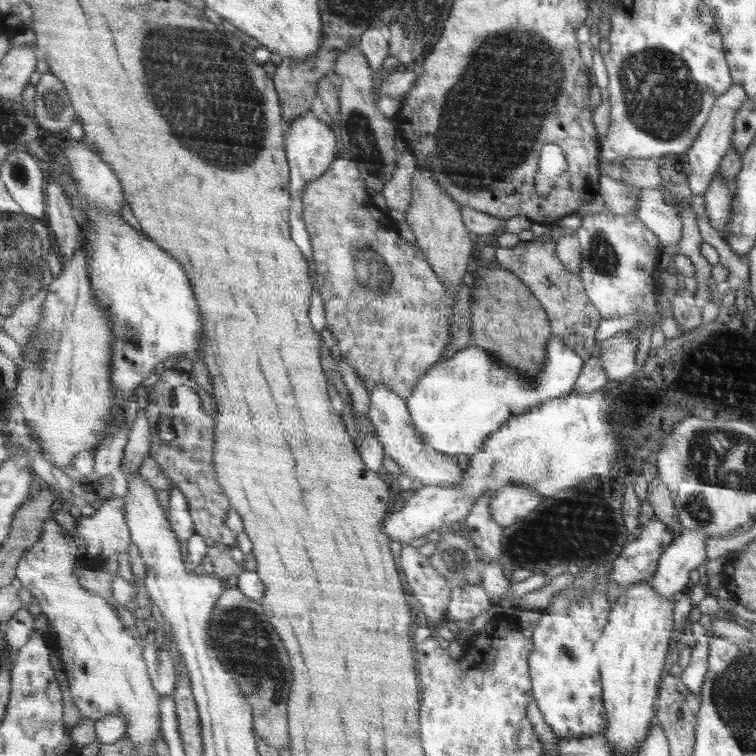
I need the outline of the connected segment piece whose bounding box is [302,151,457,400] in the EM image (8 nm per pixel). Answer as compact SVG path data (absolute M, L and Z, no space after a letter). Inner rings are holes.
M343 151L321 177L305 186L305 192L302 195L304 221L309 231L309 237L312 239L312 260L314 260L316 285L320 289L320 298L324 300L326 329L336 338L341 358L358 374L358 378L362 380L362 384L369 395L379 385L385 384L390 387L390 390L395 391L398 395L401 395L402 399L406 400L413 393L417 382L425 376L434 364L440 362L439 358L444 348L450 344L451 317L456 314L457 290L444 287L444 284L440 282L438 276L432 271L432 267L426 262L423 252L418 248L416 241L406 240L406 234L402 234L402 230L398 229L399 222L390 217L388 209L380 209L378 202L372 202L374 194L368 194L367 189L368 186L365 183L365 179L361 177L360 167L357 162L354 162L354 159L350 158L348 153Z

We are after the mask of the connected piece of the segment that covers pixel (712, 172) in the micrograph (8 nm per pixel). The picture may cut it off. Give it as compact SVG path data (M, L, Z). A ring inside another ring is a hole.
M732 84L721 97L717 98L716 104L713 105L712 112L709 114L704 128L702 128L700 134L698 134L698 138L696 138L693 146L687 152L691 168L687 185L690 187L691 196L704 195L710 186L711 180L718 173L724 155L731 148L730 137L735 112L743 105L746 99L748 99L748 96L743 91L742 86Z

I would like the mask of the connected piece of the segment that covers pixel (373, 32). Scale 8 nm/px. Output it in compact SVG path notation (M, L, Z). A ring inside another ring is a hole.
M387 26L370 27L362 34L358 44L361 53L369 58L370 66L373 66L376 78L380 80L386 75L383 72L382 62L388 54L390 33Z

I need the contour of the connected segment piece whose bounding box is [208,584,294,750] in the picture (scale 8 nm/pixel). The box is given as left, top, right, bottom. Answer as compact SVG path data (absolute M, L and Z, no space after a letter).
M233 584L228 585L217 600L208 621L208 640L213 653L239 683L253 707L256 736L272 748L289 748L294 740L288 730L288 705L292 672L284 644L272 624L266 620L262 606L241 593Z

